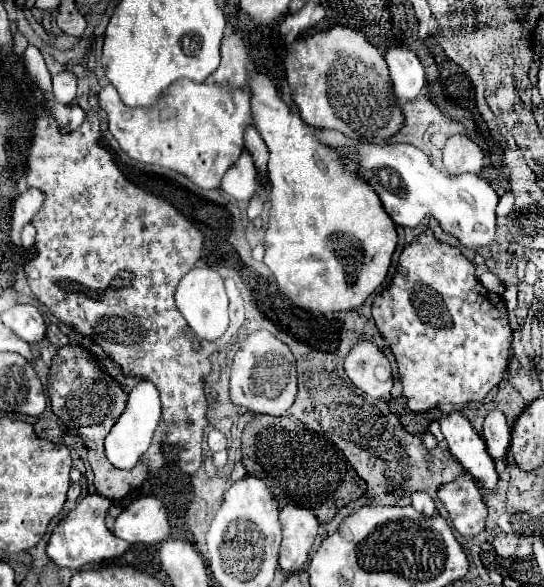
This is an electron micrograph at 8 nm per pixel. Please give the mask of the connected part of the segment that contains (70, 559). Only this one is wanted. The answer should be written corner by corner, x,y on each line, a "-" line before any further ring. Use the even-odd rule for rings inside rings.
87,495
83,497
75,509
71,509
53,529
53,535
47,545
47,555
51,561
55,561
59,567
71,567
71,569
81,569
89,563
103,563
107,559
115,559
123,555
129,547
123,539
115,537
107,525
105,525
105,513
109,509
111,501
103,495

